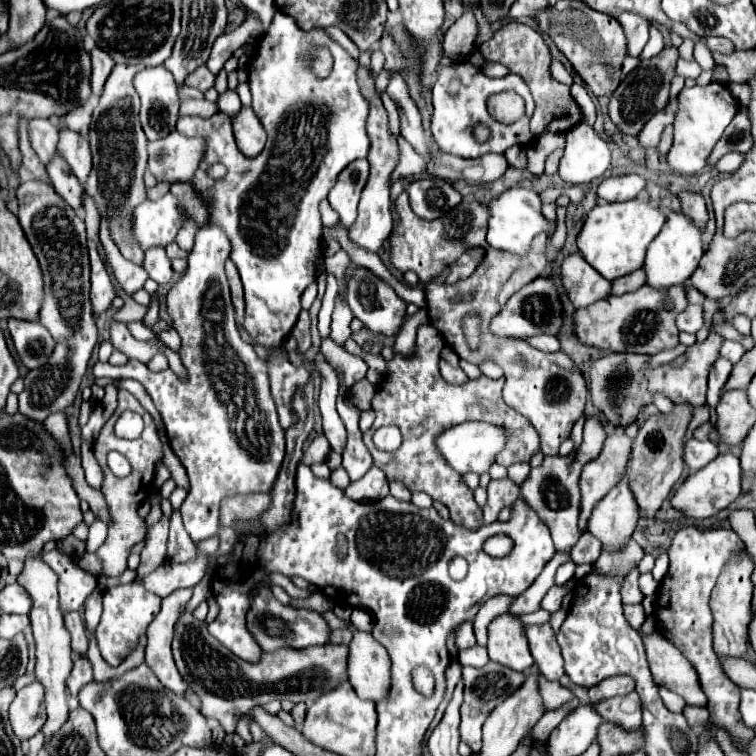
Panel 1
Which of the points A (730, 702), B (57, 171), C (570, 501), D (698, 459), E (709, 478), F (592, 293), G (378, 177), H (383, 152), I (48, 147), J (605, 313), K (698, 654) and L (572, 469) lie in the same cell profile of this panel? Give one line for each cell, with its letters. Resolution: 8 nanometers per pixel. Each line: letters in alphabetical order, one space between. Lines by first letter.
A K
B
C L
D
E
F
G H
I
J

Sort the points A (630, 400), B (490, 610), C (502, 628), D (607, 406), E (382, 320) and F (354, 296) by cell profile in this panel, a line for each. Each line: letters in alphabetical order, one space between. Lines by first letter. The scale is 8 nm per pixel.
A D
B
C
E F

